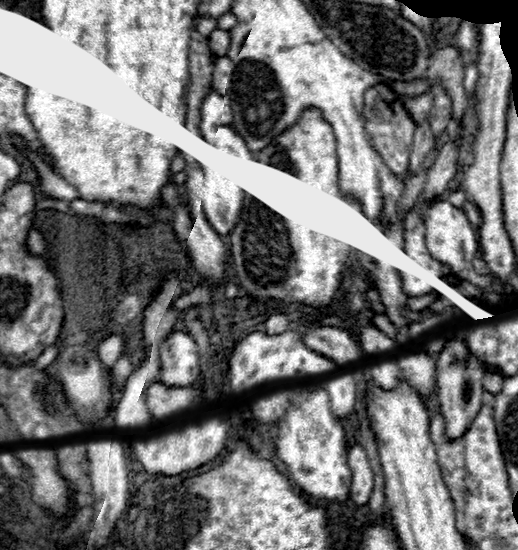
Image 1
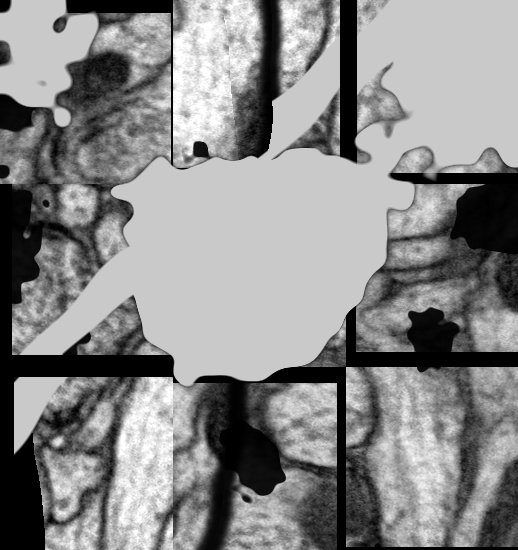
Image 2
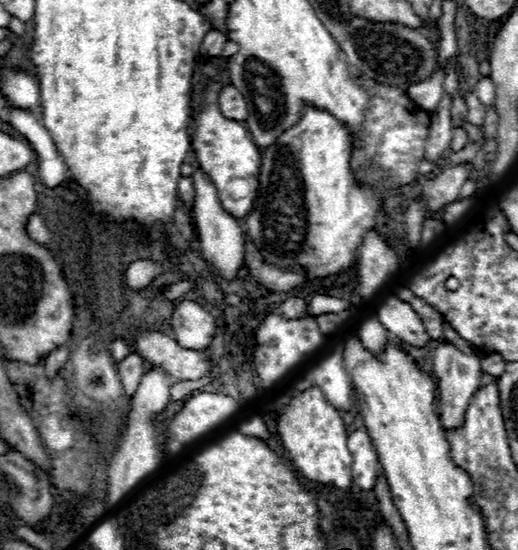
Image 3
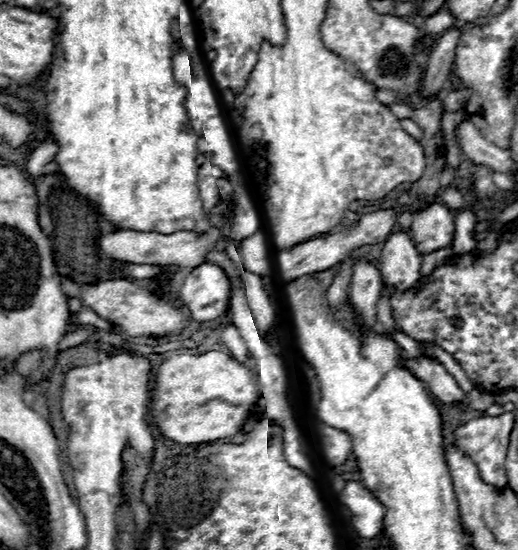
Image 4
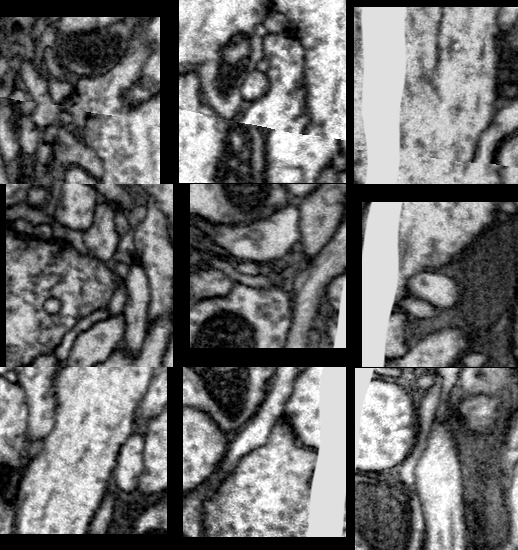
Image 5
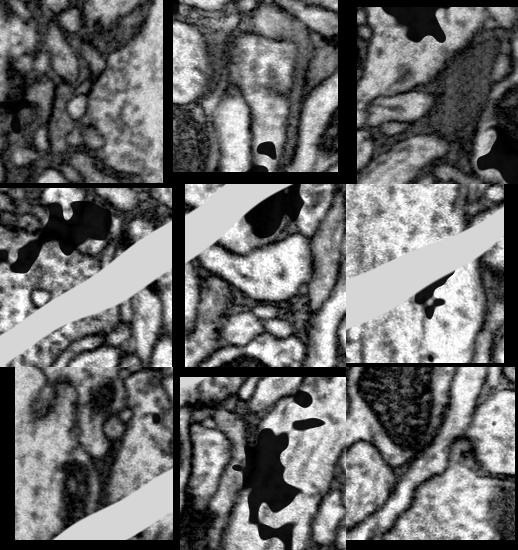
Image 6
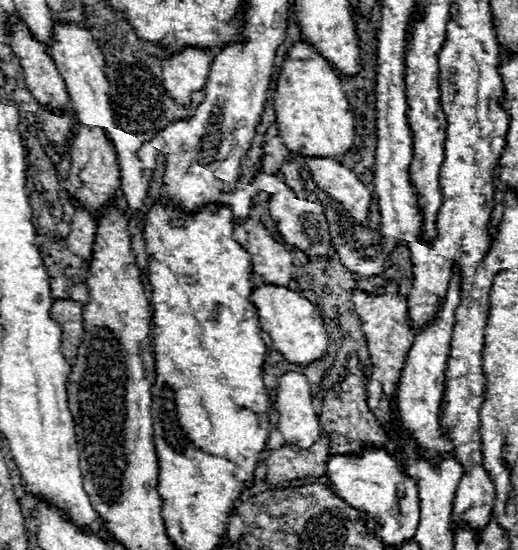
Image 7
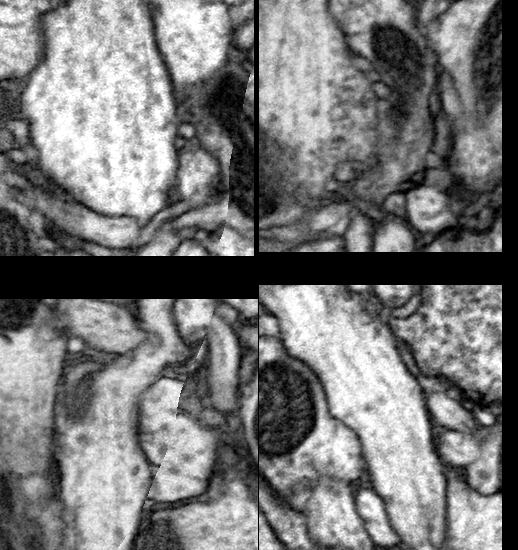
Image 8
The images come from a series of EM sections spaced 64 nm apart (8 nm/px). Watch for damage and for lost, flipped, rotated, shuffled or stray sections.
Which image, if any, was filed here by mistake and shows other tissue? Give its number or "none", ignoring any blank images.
7

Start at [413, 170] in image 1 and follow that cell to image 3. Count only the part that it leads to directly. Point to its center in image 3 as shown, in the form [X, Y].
[440, 128]

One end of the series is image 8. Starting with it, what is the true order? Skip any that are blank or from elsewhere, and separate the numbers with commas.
8, 2, 4, 6, 5, 3, 1

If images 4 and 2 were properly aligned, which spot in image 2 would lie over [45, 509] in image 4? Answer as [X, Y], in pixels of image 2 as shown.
[488, 523]

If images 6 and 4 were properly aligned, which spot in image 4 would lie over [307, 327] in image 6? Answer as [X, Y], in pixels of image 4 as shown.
[265, 310]

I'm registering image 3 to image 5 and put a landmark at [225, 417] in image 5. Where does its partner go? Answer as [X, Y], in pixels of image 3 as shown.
[282, 409]

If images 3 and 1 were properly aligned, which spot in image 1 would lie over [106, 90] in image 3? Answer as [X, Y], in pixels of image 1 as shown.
[112, 58]

